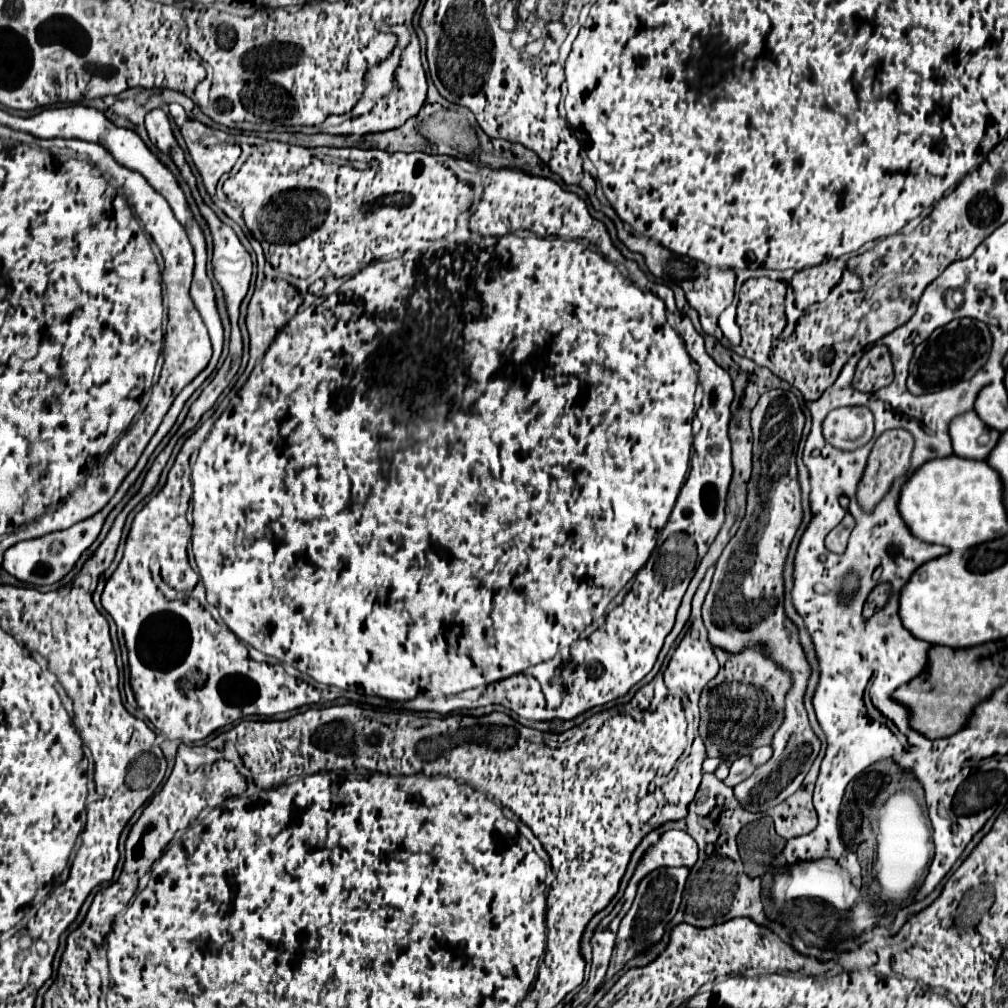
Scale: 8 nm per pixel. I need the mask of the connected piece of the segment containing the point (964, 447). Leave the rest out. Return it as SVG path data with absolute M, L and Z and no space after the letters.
M973 411L957 415L949 423L949 435L955 455L977 461L985 461L999 439L999 431L987 427Z

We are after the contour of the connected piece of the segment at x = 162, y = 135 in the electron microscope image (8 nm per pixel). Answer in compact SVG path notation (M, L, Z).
M153 109L151 113L147 113L145 117L145 127L147 127L147 133L149 133L149 139L151 143L161 149L163 153L171 155L171 159L175 161L175 165L179 167L181 175L187 179L189 187L193 187L195 191L195 177L191 173L191 167L187 165L185 161L185 155L183 155L183 149L179 147L177 139L173 137L171 133L171 123L169 123L169 117L163 109Z

